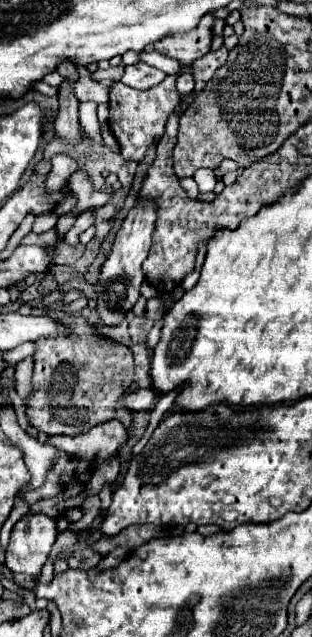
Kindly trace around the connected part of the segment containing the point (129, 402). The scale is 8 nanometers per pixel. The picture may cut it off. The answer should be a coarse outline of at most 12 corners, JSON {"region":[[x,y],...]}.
{"region":[[136,389],[124,397],[130,411],[146,411],[156,405],[152,389]]}

